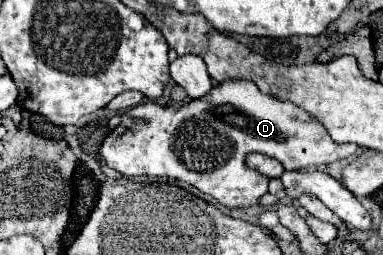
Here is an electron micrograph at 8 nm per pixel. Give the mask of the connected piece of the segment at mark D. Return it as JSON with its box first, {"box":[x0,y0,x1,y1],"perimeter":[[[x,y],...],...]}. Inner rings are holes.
{"box":[99,80,355,208],"perimeter":[[[225,80],[225,82],[213,86],[203,98],[191,100],[189,104],[183,104],[183,106],[159,106],[157,102],[143,102],[143,104],[131,108],[131,110],[129,110],[127,114],[123,114],[121,118],[123,118],[123,120],[121,120],[121,124],[117,126],[117,130],[113,130],[113,132],[105,138],[105,142],[101,144],[101,150],[99,150],[101,160],[103,160],[109,168],[117,170],[117,172],[123,174],[125,178],[131,178],[131,176],[163,178],[163,176],[165,176],[165,178],[173,178],[173,180],[183,180],[183,182],[187,182],[187,184],[199,188],[201,192],[213,196],[219,204],[227,206],[227,208],[251,208],[251,206],[257,206],[257,204],[259,204],[259,198],[261,198],[263,194],[267,194],[267,178],[265,178],[263,174],[259,174],[259,172],[255,172],[255,170],[249,170],[249,168],[245,166],[247,154],[259,152],[259,154],[271,156],[271,158],[279,160],[279,162],[283,164],[285,170],[305,170],[305,168],[315,168],[315,166],[323,166],[323,164],[333,164],[333,162],[339,160],[339,156],[341,156],[341,158],[347,158],[349,154],[355,152],[355,144],[343,144],[343,146],[339,146],[337,142],[333,142],[331,136],[329,136],[329,132],[323,128],[323,124],[319,124],[309,112],[301,110],[299,106],[295,106],[295,104],[291,104],[291,102],[281,102],[281,100],[277,100],[277,98],[271,98],[271,96],[263,94],[251,80]]]}

